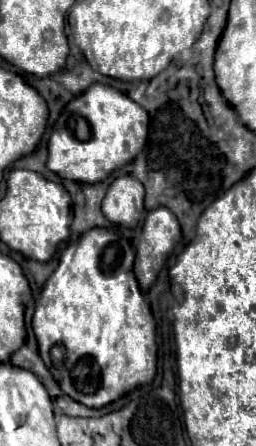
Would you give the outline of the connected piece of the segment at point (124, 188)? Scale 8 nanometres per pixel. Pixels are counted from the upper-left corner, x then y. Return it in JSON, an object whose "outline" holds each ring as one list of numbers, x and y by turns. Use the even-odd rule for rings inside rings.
{"outline":[[133,176,115,178,103,198,103,214,109,222,135,228,143,216,143,184]]}

